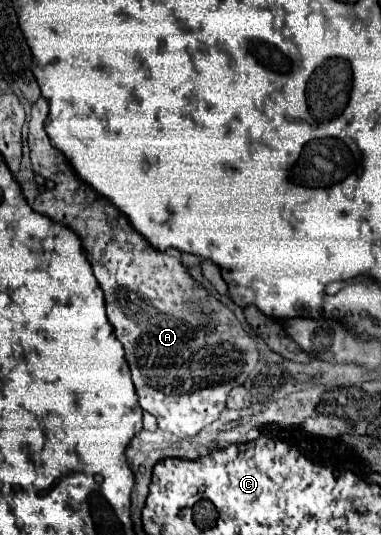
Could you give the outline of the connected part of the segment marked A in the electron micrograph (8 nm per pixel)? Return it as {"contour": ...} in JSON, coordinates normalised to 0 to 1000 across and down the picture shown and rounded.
{"contour":[[[102,183],[87,194],[71,265],[81,280],[87,318],[108,325],[113,333],[139,336],[144,351],[123,355],[118,363],[102,363],[92,370],[87,393],[102,400],[123,400],[129,407],[139,407],[144,415],[160,415],[165,422],[186,426],[207,441],[218,467],[239,490],[244,512],[265,542],[276,546],[281,594],[302,613],[307,636],[328,650],[328,673],[344,688],[344,707],[349,707],[370,763],[381,770],[396,770],[412,781],[423,804],[438,804],[459,811],[465,819],[501,819],[522,811],[528,800],[538,800],[543,793],[575,781],[606,725],[638,718],[648,703],[659,699],[659,692],[675,684],[680,658],[675,658],[669,636],[638,617],[633,602],[591,568],[580,568],[564,553],[533,542],[491,512],[491,505],[475,497],[470,467],[444,464],[423,471],[402,464],[365,434],[349,430],[339,411],[281,370],[255,363],[213,333],[197,329],[171,292],[134,273],[129,254],[113,243],[123,206],[129,206],[129,194],[118,183]]]}

